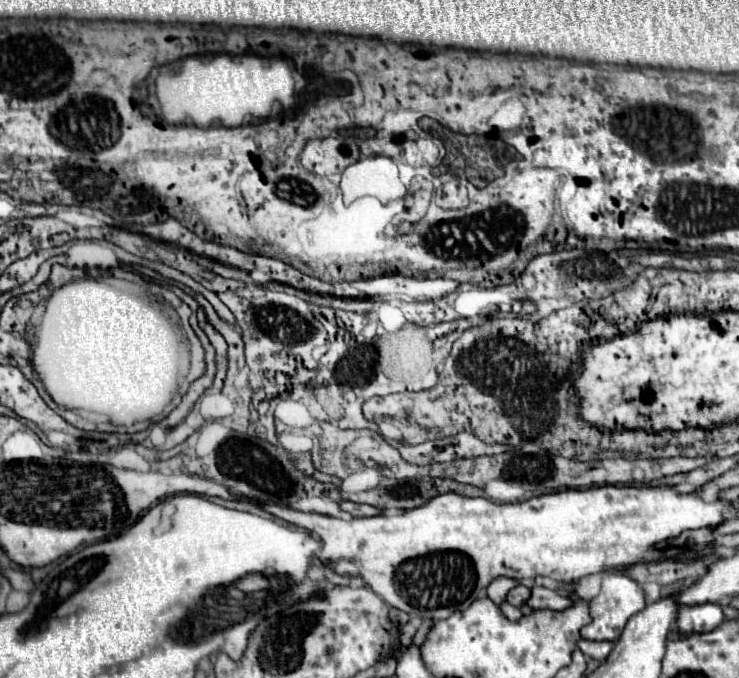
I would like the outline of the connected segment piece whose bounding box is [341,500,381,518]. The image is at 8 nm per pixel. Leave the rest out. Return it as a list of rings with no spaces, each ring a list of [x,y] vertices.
[[[343,500],[341,502],[341,508],[353,516],[379,516],[381,512],[375,508],[375,506],[367,506],[367,504],[355,504],[355,502],[349,502],[349,500]]]

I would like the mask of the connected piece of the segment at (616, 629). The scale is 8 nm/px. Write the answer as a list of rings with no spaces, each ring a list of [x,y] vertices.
[[[605,572],[603,574],[603,584],[601,584],[601,592],[589,602],[589,610],[591,610],[591,618],[593,622],[587,624],[581,632],[581,636],[585,640],[617,640],[627,624],[627,620],[641,612],[645,608],[645,594],[639,588],[639,584],[625,576],[625,574],[615,574],[615,572]]]

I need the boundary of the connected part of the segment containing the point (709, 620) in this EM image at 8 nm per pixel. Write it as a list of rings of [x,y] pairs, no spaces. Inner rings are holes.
[[[681,604],[677,610],[677,632],[679,634],[695,634],[695,632],[711,632],[723,622],[723,612],[717,604]]]

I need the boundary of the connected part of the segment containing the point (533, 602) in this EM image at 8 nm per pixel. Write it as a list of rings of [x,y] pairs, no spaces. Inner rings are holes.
[[[531,586],[531,596],[529,596],[527,604],[533,610],[541,610],[541,608],[563,610],[563,608],[569,608],[573,602],[557,590],[549,590],[549,588],[543,588],[543,586]]]

